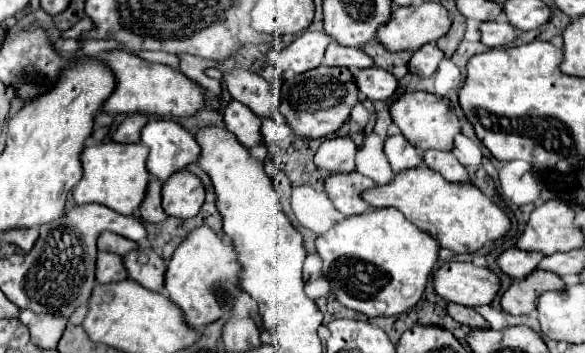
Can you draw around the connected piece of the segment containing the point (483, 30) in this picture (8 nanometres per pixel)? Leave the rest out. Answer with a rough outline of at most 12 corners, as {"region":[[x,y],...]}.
{"region":[[507,22],[479,24],[481,44],[489,48],[509,46],[515,28]]}

